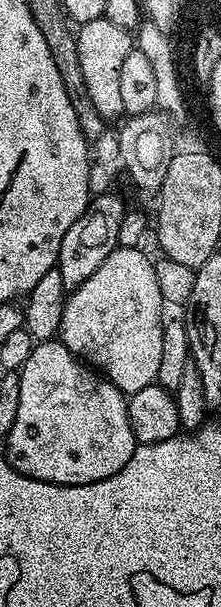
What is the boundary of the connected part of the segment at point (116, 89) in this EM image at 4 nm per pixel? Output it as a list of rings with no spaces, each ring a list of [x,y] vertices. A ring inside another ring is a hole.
[[[97,18],[81,23],[77,27],[76,37],[80,60],[80,70],[83,73],[84,86],[92,105],[105,120],[121,119],[124,114],[124,104],[120,100],[120,68],[127,58],[128,52],[136,49],[136,38],[131,31],[112,24],[107,18]]]

